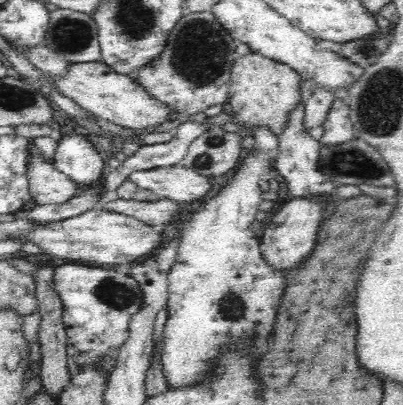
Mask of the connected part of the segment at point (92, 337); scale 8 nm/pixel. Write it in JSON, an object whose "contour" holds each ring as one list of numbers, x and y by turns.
{"contour":[[65,263,54,269,55,290,64,306,67,367,71,375,83,364,103,360,107,372,114,368,119,346,127,339,129,319,139,311,140,289,127,273,114,267]]}

